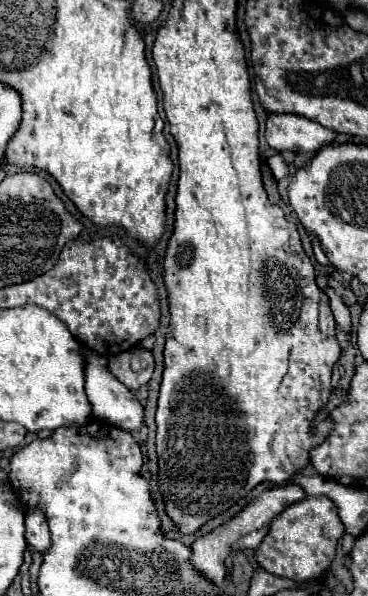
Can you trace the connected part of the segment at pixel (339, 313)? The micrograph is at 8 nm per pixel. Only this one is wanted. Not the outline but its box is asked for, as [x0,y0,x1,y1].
[324,288,352,334]

